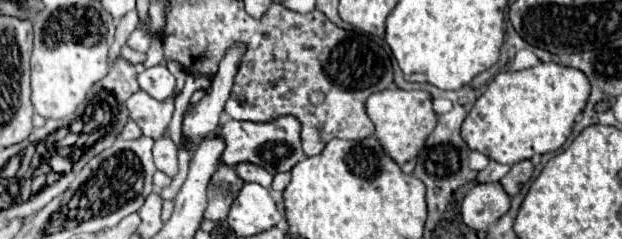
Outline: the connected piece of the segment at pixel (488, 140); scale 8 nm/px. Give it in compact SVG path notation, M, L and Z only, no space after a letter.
M540 62L534 68L522 72L500 72L492 82L488 82L484 94L474 102L470 114L462 124L462 140L470 150L478 150L498 164L516 164L520 160L530 160L534 154L556 152L568 140L574 118L584 110L590 94L590 84L586 76L568 66L558 66L554 62Z

